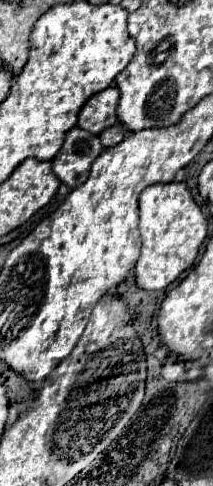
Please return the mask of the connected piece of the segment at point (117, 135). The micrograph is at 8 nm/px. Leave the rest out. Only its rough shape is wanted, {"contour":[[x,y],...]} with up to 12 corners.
{"contour":[[117,123],[100,133],[104,147],[113,147],[124,139]]}

